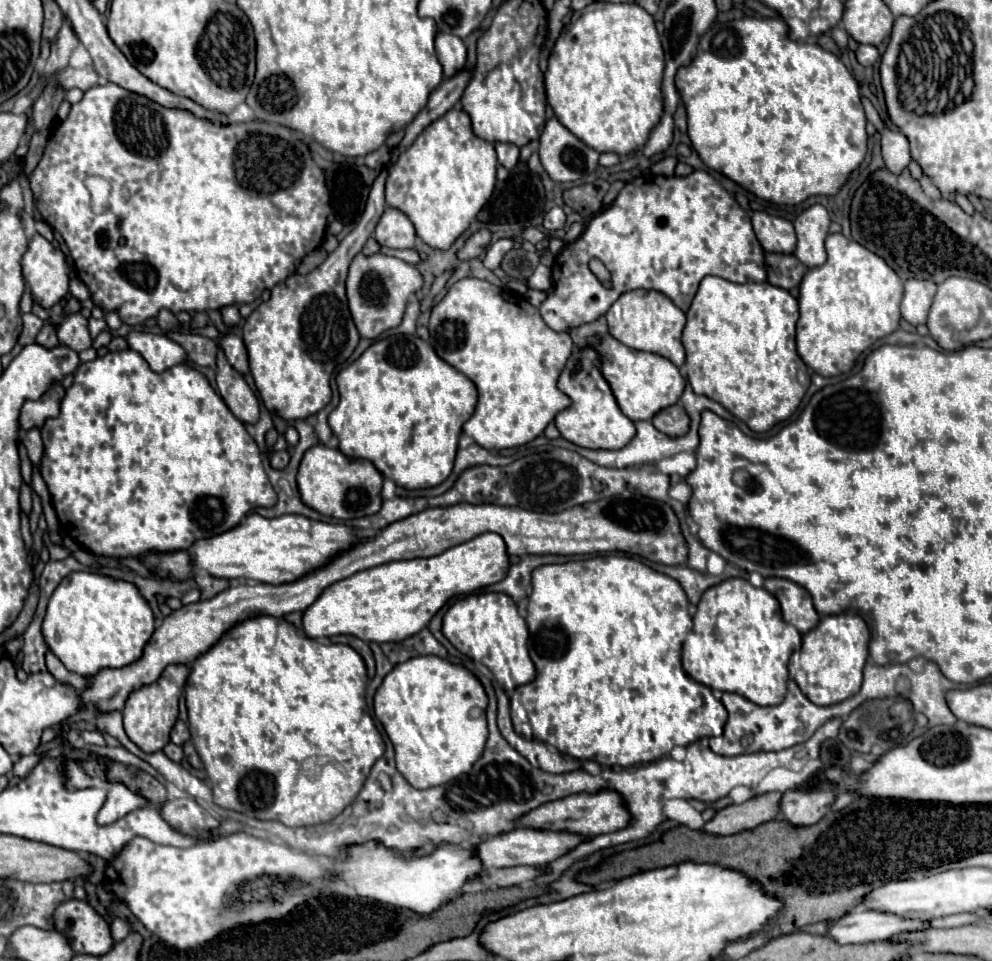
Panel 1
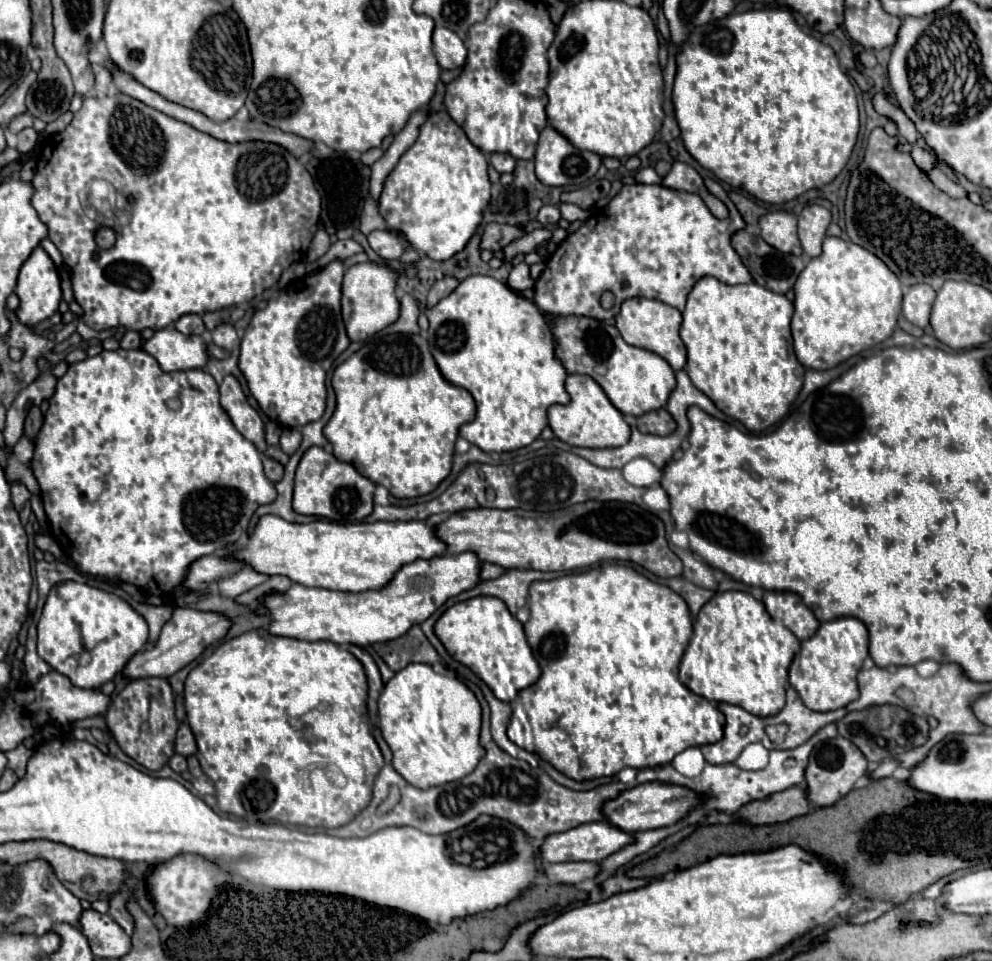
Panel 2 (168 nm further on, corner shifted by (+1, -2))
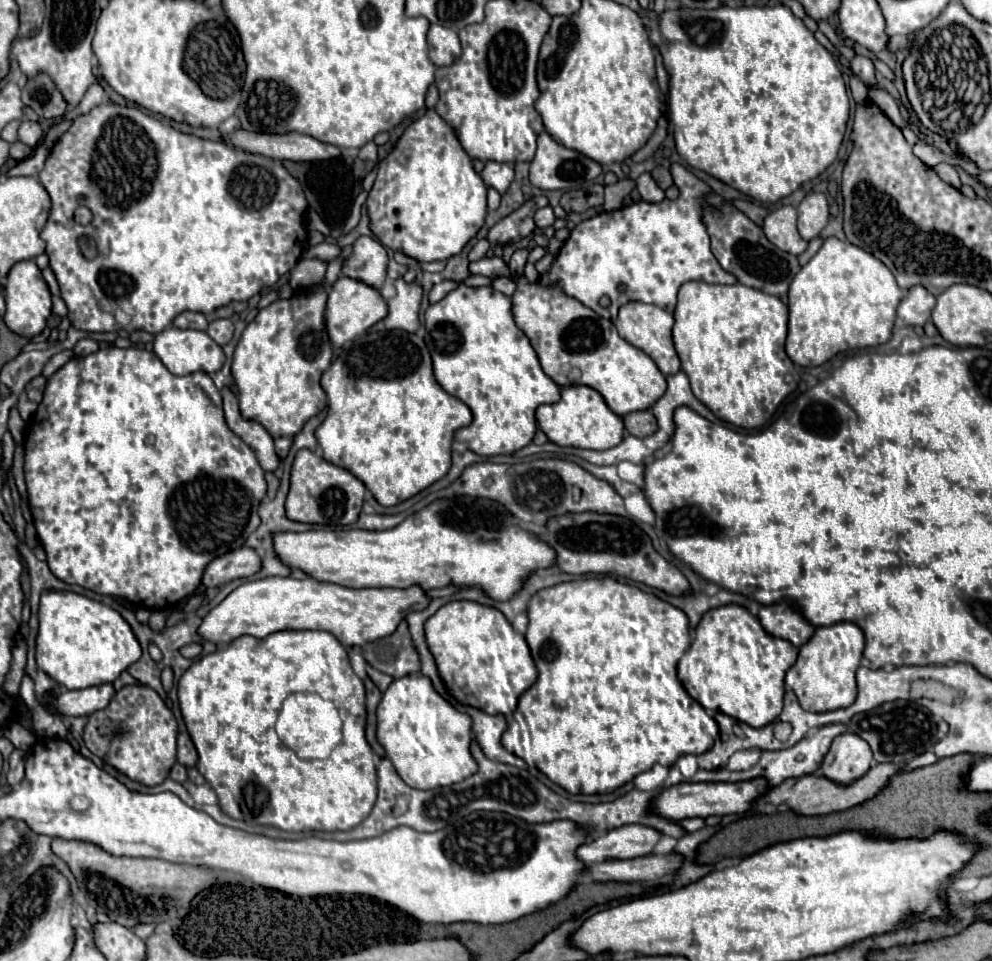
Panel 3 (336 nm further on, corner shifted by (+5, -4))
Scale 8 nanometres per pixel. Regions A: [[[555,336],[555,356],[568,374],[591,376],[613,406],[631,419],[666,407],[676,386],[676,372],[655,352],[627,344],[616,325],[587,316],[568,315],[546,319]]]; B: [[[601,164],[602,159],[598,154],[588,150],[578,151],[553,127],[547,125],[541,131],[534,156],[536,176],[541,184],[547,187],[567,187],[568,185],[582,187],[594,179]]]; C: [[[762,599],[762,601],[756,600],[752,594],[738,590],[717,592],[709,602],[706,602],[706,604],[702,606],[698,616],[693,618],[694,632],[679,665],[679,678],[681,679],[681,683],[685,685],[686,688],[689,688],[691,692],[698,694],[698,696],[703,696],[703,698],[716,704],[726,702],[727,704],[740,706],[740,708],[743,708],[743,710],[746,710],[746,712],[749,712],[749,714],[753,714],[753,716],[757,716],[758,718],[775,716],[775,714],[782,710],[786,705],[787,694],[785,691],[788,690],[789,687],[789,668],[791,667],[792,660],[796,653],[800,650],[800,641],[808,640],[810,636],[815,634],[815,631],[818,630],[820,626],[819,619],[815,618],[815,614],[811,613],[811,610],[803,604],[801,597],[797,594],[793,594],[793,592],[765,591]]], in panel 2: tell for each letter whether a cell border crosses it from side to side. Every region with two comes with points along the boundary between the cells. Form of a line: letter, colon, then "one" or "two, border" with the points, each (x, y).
A: one
B: one
C: two, border (762, 601), (761, 603), (768, 615), (774, 621), (783, 624), (800, 640)

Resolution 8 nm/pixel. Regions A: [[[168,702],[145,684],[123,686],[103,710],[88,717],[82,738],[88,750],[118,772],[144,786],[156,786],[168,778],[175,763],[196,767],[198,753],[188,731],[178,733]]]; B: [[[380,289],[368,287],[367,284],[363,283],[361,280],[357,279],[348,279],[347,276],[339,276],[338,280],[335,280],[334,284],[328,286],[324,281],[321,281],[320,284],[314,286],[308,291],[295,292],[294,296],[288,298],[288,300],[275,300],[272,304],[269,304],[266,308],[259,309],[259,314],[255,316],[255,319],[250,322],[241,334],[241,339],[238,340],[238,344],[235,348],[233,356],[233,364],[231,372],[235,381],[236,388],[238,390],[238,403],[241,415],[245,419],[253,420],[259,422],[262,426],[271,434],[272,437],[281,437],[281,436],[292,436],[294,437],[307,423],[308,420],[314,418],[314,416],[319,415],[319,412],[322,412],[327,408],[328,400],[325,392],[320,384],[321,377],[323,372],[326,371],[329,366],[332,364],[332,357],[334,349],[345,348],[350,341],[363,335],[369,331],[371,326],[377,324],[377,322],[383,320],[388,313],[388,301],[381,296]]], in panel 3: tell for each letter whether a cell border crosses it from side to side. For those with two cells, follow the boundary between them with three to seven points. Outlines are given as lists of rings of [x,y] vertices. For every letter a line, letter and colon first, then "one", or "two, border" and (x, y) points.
A: two, border (178, 733), (176, 735), (175, 747), (176, 762)
B: two, border (329, 286), (324, 310), (324, 322), (328, 337), (334, 348)

